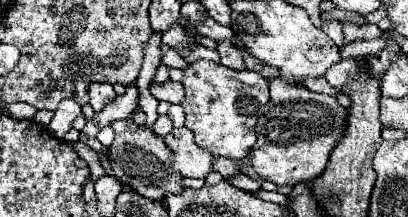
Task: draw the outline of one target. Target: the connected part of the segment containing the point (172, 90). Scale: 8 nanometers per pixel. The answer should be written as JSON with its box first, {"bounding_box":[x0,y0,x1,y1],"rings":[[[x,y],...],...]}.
{"bounding_box":[149,82,185,104],"rings":[[[163,82],[163,84],[151,84],[149,86],[149,92],[157,98],[157,100],[165,100],[169,104],[181,104],[183,96],[185,96],[185,90],[181,88],[179,82]]]}

